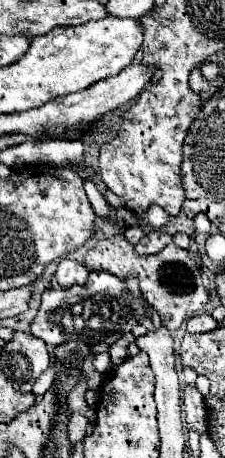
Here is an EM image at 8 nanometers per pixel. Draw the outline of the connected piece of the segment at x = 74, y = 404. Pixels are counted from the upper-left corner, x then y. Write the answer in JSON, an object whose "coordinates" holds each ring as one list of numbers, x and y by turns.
{"coordinates":[[77,382,77,386,73,386,73,390,69,392,67,406,69,406,69,414,71,412,81,412,81,414,87,416,89,422,93,422,95,410,91,410,91,406,85,402,87,392,89,392,89,386,85,386,85,382]]}

